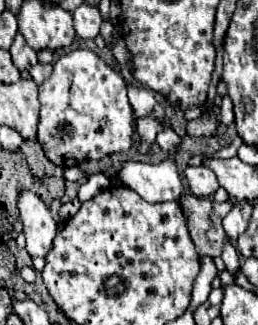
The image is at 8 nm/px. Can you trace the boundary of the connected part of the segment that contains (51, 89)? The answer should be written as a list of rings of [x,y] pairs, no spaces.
[[[74,49],[54,63],[54,73],[38,87],[40,123],[38,143],[46,157],[60,167],[78,165],[84,159],[128,151],[134,141],[134,117],[126,95],[126,83],[94,51]]]

